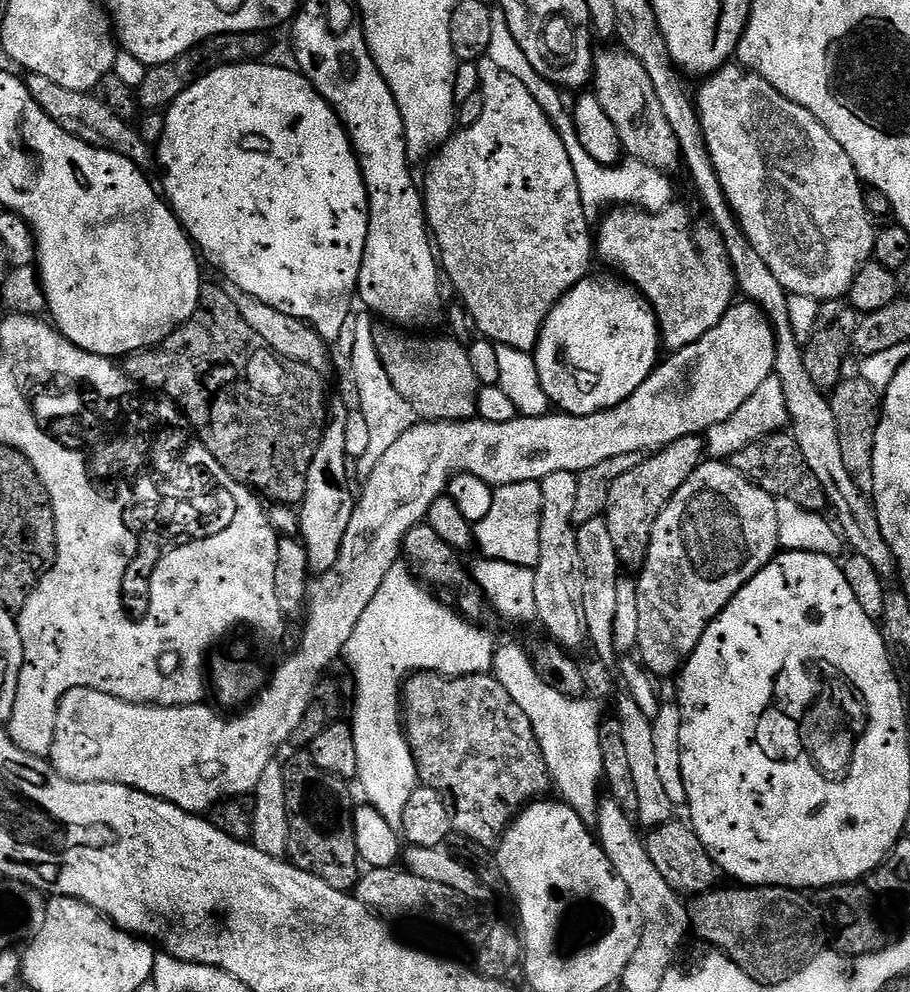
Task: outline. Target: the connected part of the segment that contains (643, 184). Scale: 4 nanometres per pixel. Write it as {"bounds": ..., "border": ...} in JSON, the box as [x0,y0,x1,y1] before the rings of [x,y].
{"bounds":[487,16,674,218],"border":[[[496,16],[492,19],[487,59],[501,67],[506,73],[513,75],[514,78],[518,79],[518,82],[522,82],[526,86],[526,90],[530,90],[530,94],[534,94],[538,106],[542,106],[542,110],[556,127],[556,133],[562,138],[562,146],[566,146],[566,154],[570,154],[570,166],[574,166],[574,178],[578,178],[578,190],[582,194],[585,216],[589,218],[599,217],[601,213],[613,206],[642,208],[645,212],[661,212],[671,206],[674,202],[672,184],[668,181],[671,179],[665,173],[659,172],[654,166],[631,158],[621,159],[615,164],[603,164],[590,158],[590,154],[586,154],[586,150],[582,150],[582,142],[578,142],[578,134],[574,130],[569,105],[567,103],[564,105],[564,100],[560,97],[563,96],[561,89],[549,80],[542,79],[534,70],[534,66],[531,66],[530,62],[526,60],[521,47],[510,34],[509,24],[505,22],[502,16]]]}

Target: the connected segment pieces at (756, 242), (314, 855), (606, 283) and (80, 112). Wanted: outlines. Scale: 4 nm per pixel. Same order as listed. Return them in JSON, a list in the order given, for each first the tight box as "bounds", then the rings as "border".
[{"bounds":[694,62,878,302],"border":[[[729,62],[723,68],[717,68],[701,84],[704,85],[701,86],[700,93],[695,93],[694,103],[696,111],[700,113],[700,125],[704,131],[708,153],[714,162],[714,170],[718,170],[718,182],[722,182],[722,190],[726,190],[726,198],[730,202],[732,211],[736,213],[740,229],[746,234],[746,238],[750,238],[754,250],[762,254],[762,262],[770,266],[770,274],[774,274],[774,278],[778,278],[785,292],[793,297],[805,296],[808,300],[816,300],[815,302],[847,297],[858,270],[863,264],[872,260],[874,238],[878,231],[877,225],[866,210],[865,185],[856,173],[854,162],[850,162],[850,154],[846,154],[846,150],[842,150],[842,146],[834,142],[830,130],[826,130],[826,126],[822,126],[822,122],[818,122],[818,118],[810,114],[810,110],[798,106],[798,102],[790,102],[790,98],[774,90],[774,86],[770,86],[770,82],[766,82],[766,78],[762,78],[759,72],[750,72],[739,63]]]},{"bounds":[283,750,362,893],"border":[[[296,750],[288,761],[283,761],[286,778],[286,810],[290,818],[290,842],[287,859],[304,872],[314,874],[334,886],[334,890],[351,893],[362,875],[362,861],[358,842],[354,842],[354,803],[348,793],[349,781],[332,776],[318,762],[311,751]]]},{"bounds":[534,274,661,416],"border":[[[589,274],[578,281],[550,310],[536,340],[534,355],[542,390],[546,390],[549,401],[555,407],[557,404],[561,413],[589,416],[603,408],[617,408],[646,382],[661,355],[660,327],[644,295],[627,280],[612,276]]]},{"bounds":[26,74,153,169],"border":[[[42,74],[29,75],[26,83],[34,101],[38,102],[38,106],[63,132],[69,132],[76,140],[86,142],[95,148],[122,154],[133,160],[140,168],[147,169],[148,163],[150,165],[153,163],[153,149],[140,137],[139,131],[133,125],[131,128],[110,105],[103,104],[96,94],[66,90],[66,86],[58,86],[54,82],[50,82],[50,78],[42,78]]]}]

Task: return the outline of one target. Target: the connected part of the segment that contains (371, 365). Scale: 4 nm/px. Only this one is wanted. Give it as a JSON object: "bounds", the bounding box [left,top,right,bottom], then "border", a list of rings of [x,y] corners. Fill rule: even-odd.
{"bounds":[351,314,417,481],"border":[[[363,314],[351,325],[352,328],[352,376],[356,379],[356,392],[360,395],[360,404],[358,411],[362,418],[366,418],[366,423],[370,429],[370,442],[367,445],[366,454],[355,461],[354,472],[360,475],[361,481],[370,478],[374,466],[378,466],[378,458],[406,434],[413,424],[417,423],[417,417],[412,412],[411,406],[402,395],[398,394],[394,388],[390,376],[387,374],[382,362],[379,360],[378,350],[375,349],[374,320],[371,315]],[[372,320],[373,322],[372,322]]]}

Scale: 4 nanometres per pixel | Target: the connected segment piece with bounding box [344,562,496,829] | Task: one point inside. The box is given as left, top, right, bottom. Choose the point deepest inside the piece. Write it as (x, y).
(404, 630)

